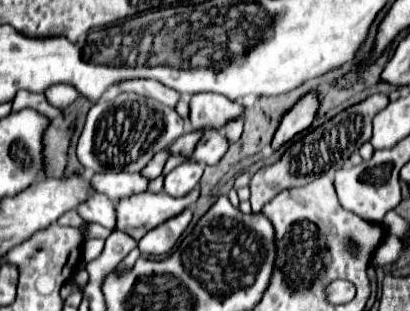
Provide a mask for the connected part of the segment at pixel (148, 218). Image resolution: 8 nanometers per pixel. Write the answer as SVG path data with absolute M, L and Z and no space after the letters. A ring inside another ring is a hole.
M199 189L181 199L173 199L165 193L141 193L117 203L117 229L139 241L147 231L159 227L167 219L183 213L199 199Z

